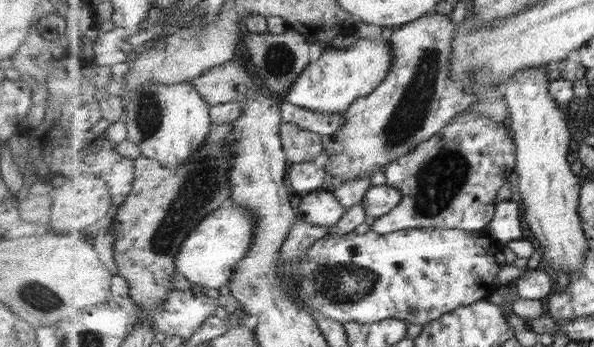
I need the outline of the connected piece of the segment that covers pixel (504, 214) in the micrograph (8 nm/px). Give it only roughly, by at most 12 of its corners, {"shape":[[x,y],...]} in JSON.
{"shape":[[519,201],[497,204],[486,233],[503,245],[521,240]]}

